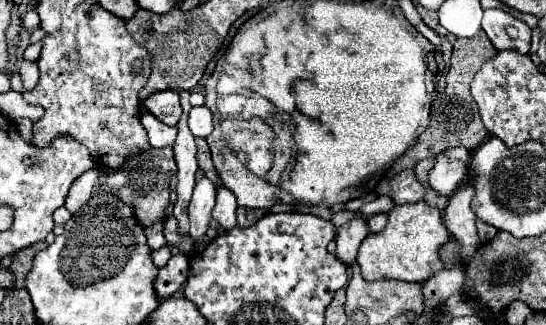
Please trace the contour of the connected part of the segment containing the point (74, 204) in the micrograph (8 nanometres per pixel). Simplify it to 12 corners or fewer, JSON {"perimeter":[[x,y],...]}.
{"perimeter":[[85,171],[67,195],[65,207],[77,213],[91,197],[99,171]]}

